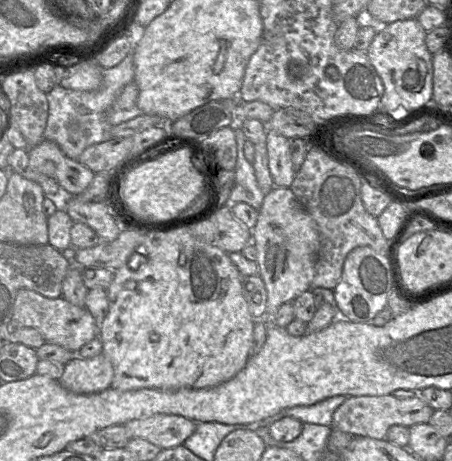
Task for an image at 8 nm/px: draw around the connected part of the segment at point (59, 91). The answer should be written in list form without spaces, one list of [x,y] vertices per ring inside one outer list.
[[[133,52],[116,66],[102,68],[100,86],[92,91],[66,89],[60,84],[46,93],[48,101],[48,118],[43,138],[55,142],[69,158],[77,160],[81,153],[91,145],[112,139],[111,126],[107,121],[107,112],[123,88],[134,81]]]

